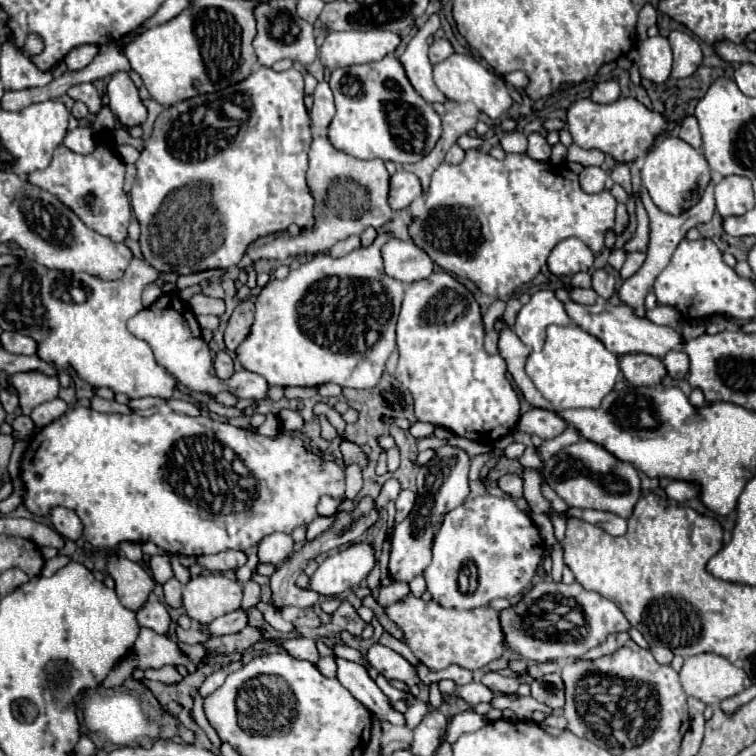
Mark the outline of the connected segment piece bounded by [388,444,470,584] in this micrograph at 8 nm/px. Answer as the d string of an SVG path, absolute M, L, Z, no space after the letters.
M440 446L434 450L434 458L418 470L416 484L418 484L418 498L414 510L406 516L404 522L396 526L392 548L390 548L390 564L388 564L388 576L392 582L406 582L410 584L416 576L424 572L424 568L430 564L430 550L434 534L438 532L444 516L460 506L470 488L468 488L468 470L470 470L470 456L456 446Z

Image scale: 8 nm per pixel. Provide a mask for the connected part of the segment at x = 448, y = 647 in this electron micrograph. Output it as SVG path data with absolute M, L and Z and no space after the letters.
M410 594L408 598L388 606L386 614L404 632L406 646L432 672L444 670L452 664L466 670L478 670L502 658L506 648L506 636L502 636L502 626L498 624L500 614L490 606L474 610L446 610L432 600L424 602L422 598L414 598Z

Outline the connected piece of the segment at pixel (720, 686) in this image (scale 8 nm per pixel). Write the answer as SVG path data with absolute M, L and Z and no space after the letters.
M696 654L686 658L680 670L680 682L688 696L710 706L716 706L752 686L742 668L718 654Z

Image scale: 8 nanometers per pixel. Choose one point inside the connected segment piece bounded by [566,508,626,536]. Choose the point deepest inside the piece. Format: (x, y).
(613, 524)

